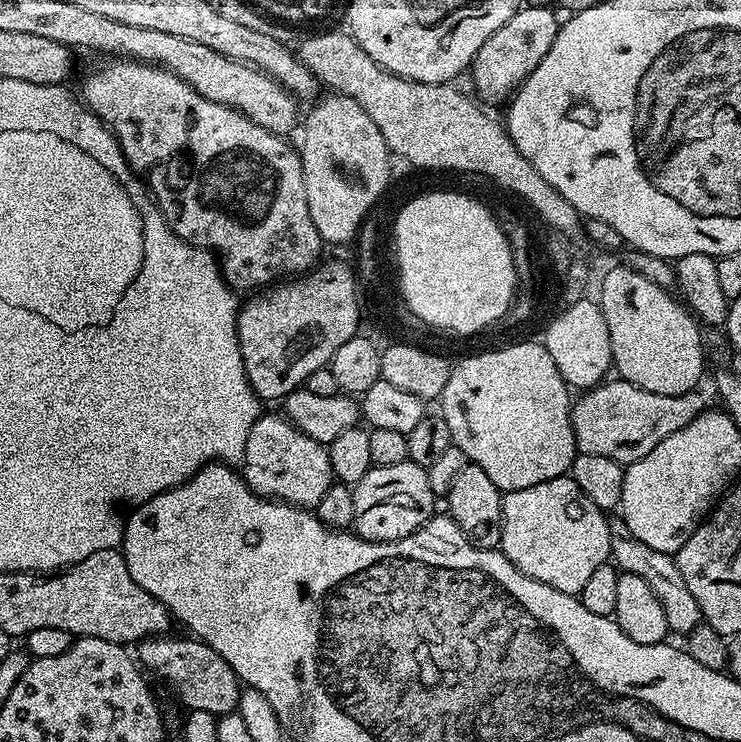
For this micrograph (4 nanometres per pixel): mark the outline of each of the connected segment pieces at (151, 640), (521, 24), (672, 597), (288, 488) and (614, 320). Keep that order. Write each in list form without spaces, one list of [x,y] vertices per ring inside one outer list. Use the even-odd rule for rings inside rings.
[[[172,634],[163,636],[149,636],[138,644],[138,660],[149,673],[157,672],[168,679],[172,692],[185,704],[188,710],[206,710],[206,714],[217,718],[225,716],[228,712],[235,712],[240,706],[240,693],[242,685],[230,662],[222,658],[210,646],[201,640],[187,638],[188,640],[175,640]]]
[[[525,6],[516,12],[514,18],[510,18],[510,22],[502,26],[502,30],[494,30],[494,34],[490,34],[486,42],[482,42],[482,50],[478,50],[478,54],[472,60],[470,73],[472,72],[472,84],[476,87],[475,95],[481,101],[507,101],[536,69],[538,62],[546,58],[560,26],[554,18],[552,8]]]
[[[609,519],[608,525],[610,526],[611,559],[615,567],[620,572],[638,574],[638,578],[642,578],[642,582],[646,582],[646,586],[654,590],[658,602],[662,602],[662,614],[666,614],[666,626],[669,633],[676,635],[677,632],[681,638],[687,637],[701,624],[702,617],[698,610],[698,602],[694,602],[694,594],[690,594],[690,589],[686,587],[686,582],[682,578],[682,570],[678,570],[675,555],[662,550],[650,550],[646,542],[641,542],[635,534],[630,534],[623,519]]]
[[[261,414],[254,422],[254,426],[250,426],[250,438],[246,438],[242,475],[252,492],[257,492],[258,495],[273,502],[292,504],[296,508],[309,510],[315,509],[322,494],[326,494],[328,487],[334,483],[327,447],[319,444],[314,438],[302,434],[302,430],[293,426],[283,414],[277,414],[277,416]]]
[[[627,266],[610,269],[600,284],[598,303],[606,318],[606,330],[610,330],[615,371],[619,379],[629,380],[650,394],[686,394],[693,391],[704,376],[701,325],[672,294]]]

